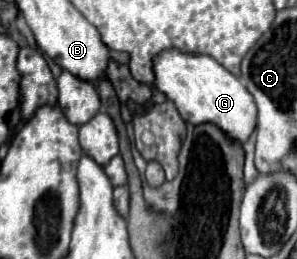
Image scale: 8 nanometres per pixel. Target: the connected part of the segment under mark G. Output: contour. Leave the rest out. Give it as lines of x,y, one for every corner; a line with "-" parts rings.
165,50
155,58
155,88
175,102
181,118
191,124
211,122
233,142
245,144
257,124
257,106
249,90
211,56
195,56
179,50

